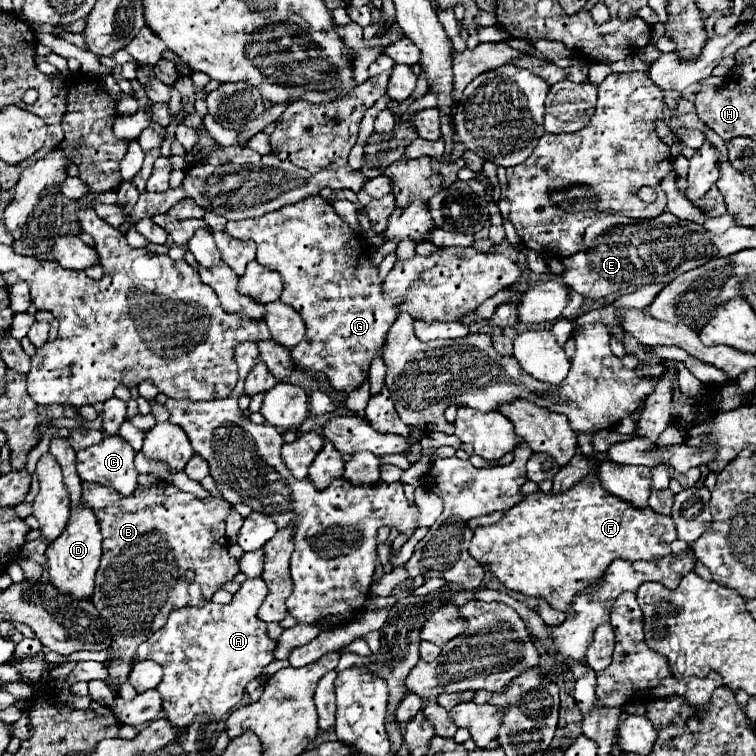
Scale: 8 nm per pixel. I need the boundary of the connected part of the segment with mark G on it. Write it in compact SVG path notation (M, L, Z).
M320 195L256 219L228 221L226 233L238 239L252 239L258 245L256 261L282 275L284 291L280 301L296 309L308 327L306 339L290 351L292 359L302 367L324 373L338 391L356 389L366 377L370 359L382 349L392 321L398 317L396 301L380 295L382 281L378 279L378 269L370 265L368 253L362 251L366 249L362 239L356 239Z

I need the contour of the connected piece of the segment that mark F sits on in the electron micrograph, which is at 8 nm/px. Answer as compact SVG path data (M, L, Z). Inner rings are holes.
M586 475L580 483L560 495L546 495L536 491L524 497L524 501L516 503L512 509L508 509L496 525L476 529L470 553L482 565L490 565L490 571L508 589L520 591L528 597L544 597L552 605L552 609L566 611L572 603L572 597L596 585L614 559L652 561L656 557L666 557L670 555L670 543L674 539L676 527L670 515L652 513L650 507L636 509L628 501L604 493L600 481L596 481L594 475Z

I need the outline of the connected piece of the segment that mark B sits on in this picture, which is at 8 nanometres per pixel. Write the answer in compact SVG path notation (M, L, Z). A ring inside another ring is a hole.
M162 481L148 487L138 485L130 497L120 497L116 491L96 483L82 483L82 501L94 511L104 537L102 561L90 601L112 627L112 643L106 649L110 655L106 661L108 679L104 681L114 691L114 687L128 681L138 645L164 627L172 611L200 605L200 599L210 601L220 585L232 581L238 573L238 561L220 543L232 505L212 495L196 499ZM186 569L196 573L192 583L184 579Z

